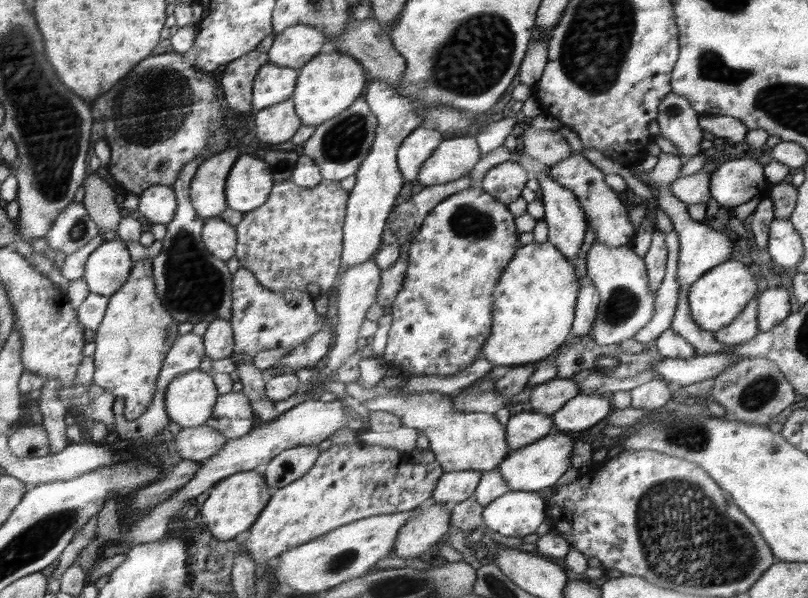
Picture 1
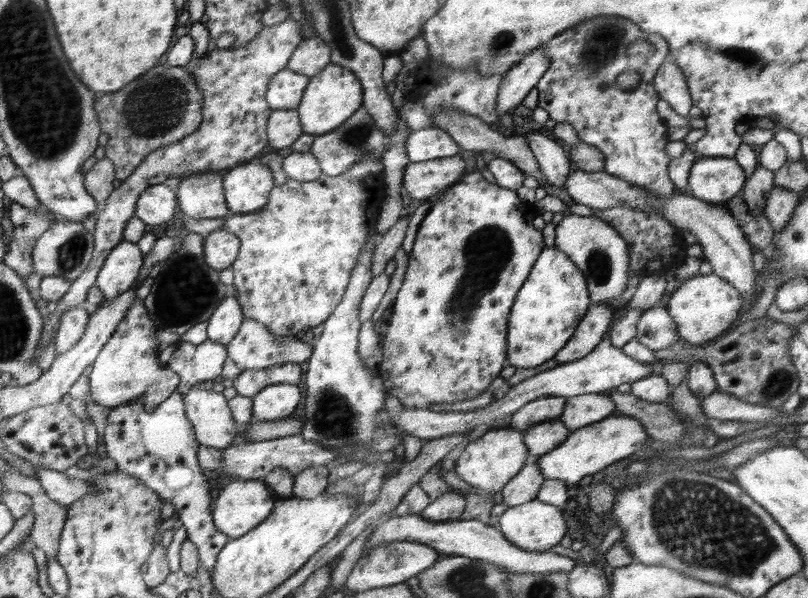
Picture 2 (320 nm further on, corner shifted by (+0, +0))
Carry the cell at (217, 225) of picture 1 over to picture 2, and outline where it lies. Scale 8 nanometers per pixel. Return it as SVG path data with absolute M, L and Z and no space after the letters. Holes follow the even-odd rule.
M218 230L207 236L205 251L208 264L216 270L226 270L230 266L237 266L241 238L228 230Z

